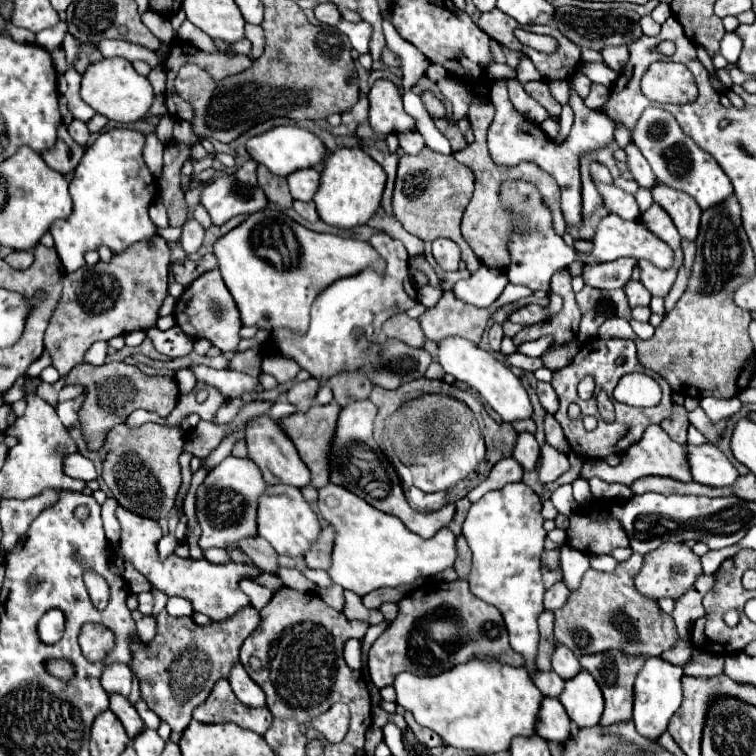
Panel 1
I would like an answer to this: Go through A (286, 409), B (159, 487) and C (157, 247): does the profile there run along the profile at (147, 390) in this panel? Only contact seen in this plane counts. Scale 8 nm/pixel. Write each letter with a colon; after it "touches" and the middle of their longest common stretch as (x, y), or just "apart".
A: apart
B: touches (107, 433)
C: touches (70, 370)

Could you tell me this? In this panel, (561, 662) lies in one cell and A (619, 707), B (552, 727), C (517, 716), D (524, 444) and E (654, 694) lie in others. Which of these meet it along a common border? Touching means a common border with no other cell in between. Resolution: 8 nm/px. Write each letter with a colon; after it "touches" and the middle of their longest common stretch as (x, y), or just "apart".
A: touches (580, 663)
B: apart
C: apart
D: apart
E: apart

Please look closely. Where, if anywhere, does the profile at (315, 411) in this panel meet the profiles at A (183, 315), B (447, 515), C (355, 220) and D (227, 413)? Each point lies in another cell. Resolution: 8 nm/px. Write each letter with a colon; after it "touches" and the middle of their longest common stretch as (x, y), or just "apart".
A: apart
B: touches (332, 444)
C: apart
D: apart

